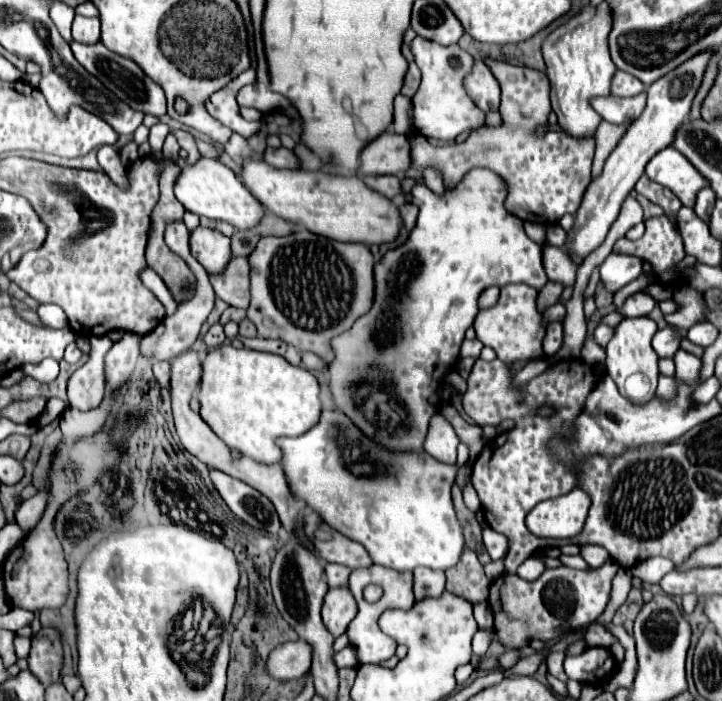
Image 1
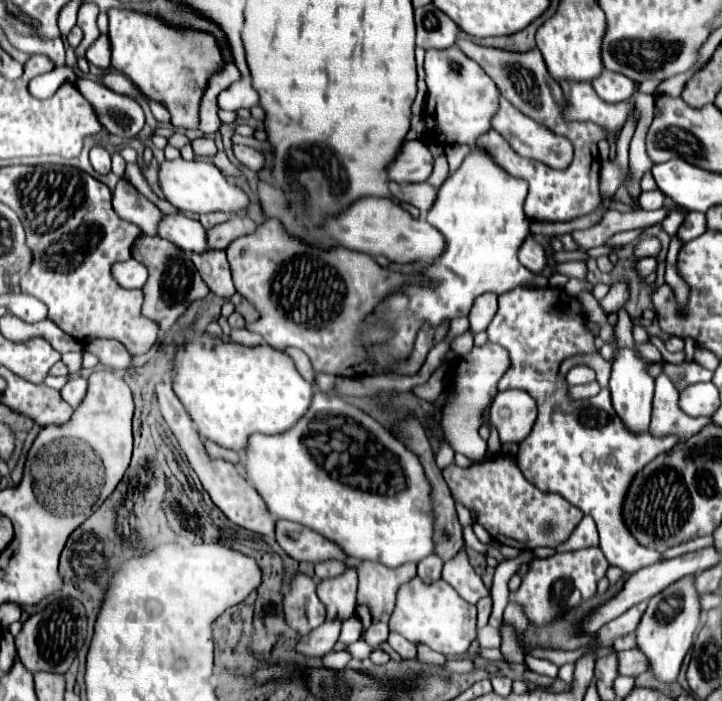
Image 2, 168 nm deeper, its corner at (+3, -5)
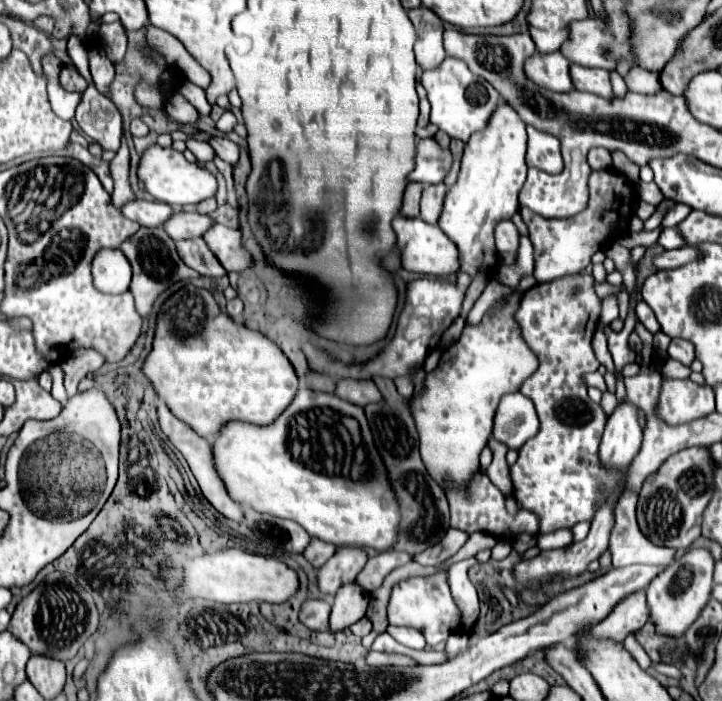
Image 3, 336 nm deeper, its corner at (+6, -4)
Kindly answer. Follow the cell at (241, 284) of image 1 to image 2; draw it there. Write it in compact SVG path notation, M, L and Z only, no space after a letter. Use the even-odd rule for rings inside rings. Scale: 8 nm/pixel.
M209 248L209 252L203 252L203 254L193 252L191 260L213 294L223 296L223 298L231 298L235 294L235 286L231 280L231 268L229 268L225 252L217 252Z

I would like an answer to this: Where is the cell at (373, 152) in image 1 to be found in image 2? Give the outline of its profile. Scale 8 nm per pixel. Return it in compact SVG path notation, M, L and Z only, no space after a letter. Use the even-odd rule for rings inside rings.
M407 140L389 166L389 178L393 182L425 182L433 170L433 156L421 140Z

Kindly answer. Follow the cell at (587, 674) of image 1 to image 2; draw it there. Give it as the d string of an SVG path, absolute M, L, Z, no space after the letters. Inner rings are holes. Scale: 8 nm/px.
M527 656L527 658L525 658L525 662L527 662L527 668L529 668L531 672L541 674L541 676L555 678L555 676L557 676L557 672L559 672L559 668L557 668L553 662L543 660L543 658L533 658L533 656Z

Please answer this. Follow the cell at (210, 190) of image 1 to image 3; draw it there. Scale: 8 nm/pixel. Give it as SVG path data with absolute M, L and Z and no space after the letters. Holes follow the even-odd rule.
M158 145L148 147L142 155L142 159L140 159L138 177L144 181L146 191L154 199L158 199L162 203L168 203L168 205L188 205L188 203L196 205L204 199L216 197L216 191L218 191L216 177L204 165L186 161L184 155L174 151L172 147L168 147L168 149L162 149Z

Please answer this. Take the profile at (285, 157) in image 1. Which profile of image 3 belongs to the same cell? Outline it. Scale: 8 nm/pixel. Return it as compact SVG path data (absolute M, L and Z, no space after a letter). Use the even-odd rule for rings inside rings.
M220 135L220 137L214 137L214 139L210 141L210 145L212 145L214 151L218 153L218 157L224 159L226 163L230 163L230 165L236 165L236 163L238 163L240 149L238 149L238 145L236 145L234 141L222 139L222 135Z

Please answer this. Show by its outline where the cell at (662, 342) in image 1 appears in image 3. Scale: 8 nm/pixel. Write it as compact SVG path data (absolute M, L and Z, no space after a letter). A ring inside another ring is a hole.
M672 339L668 345L668 355L684 365L690 365L694 361L694 345L686 339Z

